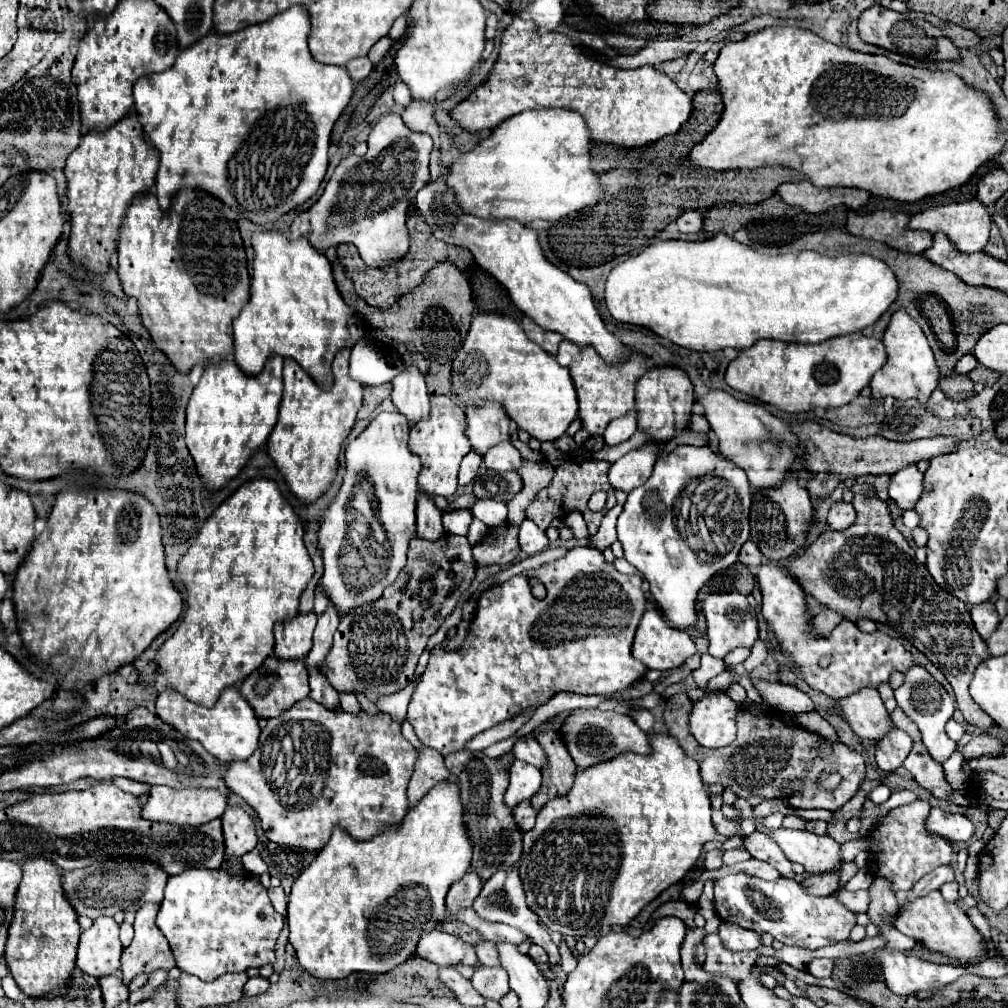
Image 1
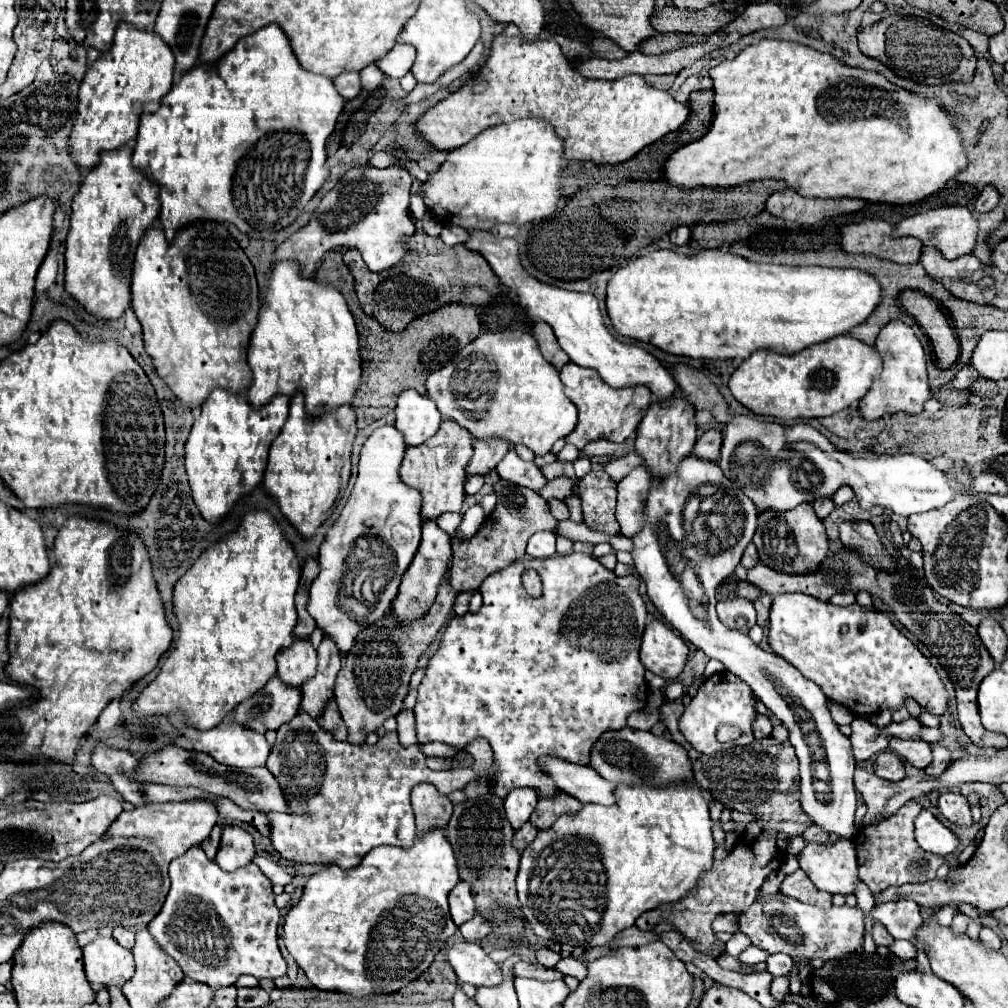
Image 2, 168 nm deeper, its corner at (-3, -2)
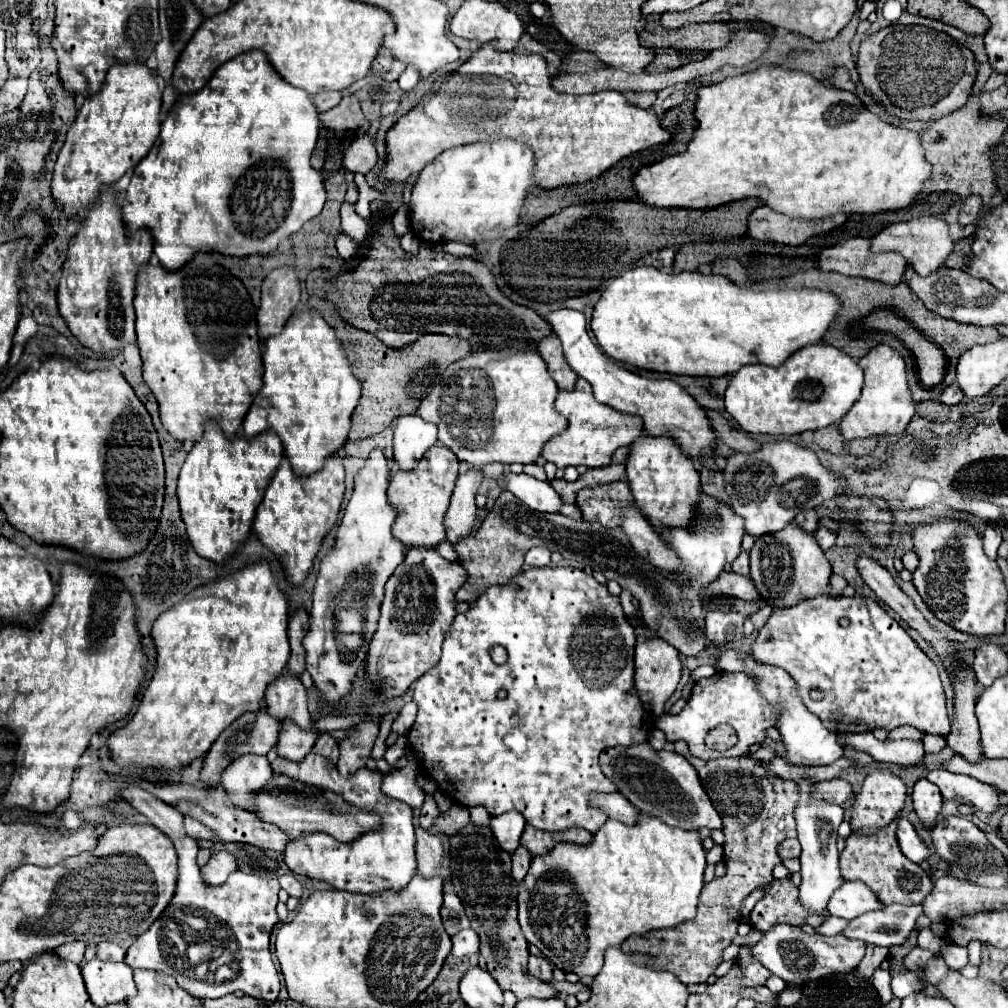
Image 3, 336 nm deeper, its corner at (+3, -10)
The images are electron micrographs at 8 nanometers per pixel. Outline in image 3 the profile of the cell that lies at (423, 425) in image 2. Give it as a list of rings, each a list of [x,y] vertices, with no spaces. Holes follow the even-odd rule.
[[[417,414],[399,416],[395,424],[393,456],[401,470],[411,470],[427,452],[429,446],[437,442],[437,426],[421,420]]]

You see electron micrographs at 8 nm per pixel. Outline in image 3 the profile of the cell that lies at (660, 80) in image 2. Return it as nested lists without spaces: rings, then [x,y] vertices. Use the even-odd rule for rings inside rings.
[[[625,92],[625,98],[641,108],[651,108],[657,100],[657,92]]]

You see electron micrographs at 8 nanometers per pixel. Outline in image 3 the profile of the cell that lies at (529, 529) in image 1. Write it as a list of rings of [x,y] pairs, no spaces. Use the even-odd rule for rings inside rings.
[[[531,548],[525,554],[525,564],[529,566],[549,566],[551,564],[551,552],[547,548]]]

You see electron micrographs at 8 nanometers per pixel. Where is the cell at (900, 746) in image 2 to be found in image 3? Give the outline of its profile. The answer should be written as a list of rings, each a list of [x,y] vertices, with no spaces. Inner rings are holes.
[[[935,768],[927,774],[927,778],[929,778],[929,782],[939,786],[943,798],[957,798],[957,800],[969,802],[983,812],[993,812],[999,806],[997,790],[989,784],[983,784],[983,782],[971,778],[971,776],[953,774],[949,770]]]

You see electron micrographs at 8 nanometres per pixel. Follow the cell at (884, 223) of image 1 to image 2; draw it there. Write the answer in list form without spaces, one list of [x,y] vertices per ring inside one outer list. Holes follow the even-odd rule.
[[[863,220],[841,228],[841,248],[849,254],[871,254],[895,264],[915,264],[923,244],[919,240],[893,238],[893,226],[883,220]]]

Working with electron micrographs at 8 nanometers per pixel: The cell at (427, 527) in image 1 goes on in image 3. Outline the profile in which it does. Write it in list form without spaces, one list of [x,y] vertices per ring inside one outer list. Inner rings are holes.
[[[409,548],[405,562],[385,584],[381,618],[367,652],[367,670],[381,678],[383,698],[403,694],[439,662],[441,642],[455,618],[455,592],[465,578],[467,572],[457,562],[441,558],[435,548]]]

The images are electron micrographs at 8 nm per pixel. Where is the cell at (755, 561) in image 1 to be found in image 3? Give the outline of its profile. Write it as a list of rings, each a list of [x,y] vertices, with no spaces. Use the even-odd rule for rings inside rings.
[[[741,552],[741,556],[733,562],[733,572],[737,574],[743,574],[743,576],[749,576],[749,554],[747,552]]]

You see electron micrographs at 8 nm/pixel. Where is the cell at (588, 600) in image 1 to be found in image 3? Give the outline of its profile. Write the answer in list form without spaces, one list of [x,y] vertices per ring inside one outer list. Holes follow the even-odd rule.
[[[571,566],[531,568],[525,572],[519,572],[507,584],[487,588],[481,594],[481,598],[477,598],[477,602],[465,614],[455,616],[445,636],[439,664],[431,668],[429,672],[425,672],[419,678],[419,682],[413,684],[413,702],[419,706],[419,712],[417,712],[417,720],[413,728],[409,730],[409,744],[413,752],[423,754],[421,770],[433,776],[435,782],[439,782],[439,790],[445,792],[457,804],[465,804],[465,806],[481,804],[487,808],[491,816],[497,816],[509,810],[519,810],[525,816],[527,824],[533,824],[539,830],[563,830],[563,828],[579,826],[589,832],[597,832],[601,824],[607,820],[607,816],[599,808],[593,808],[587,802],[587,796],[591,792],[615,790],[615,784],[607,780],[599,768],[599,752],[605,750],[607,746],[617,746],[617,744],[629,746],[629,744],[645,742],[649,736],[649,730],[655,726],[655,718],[641,706],[641,700],[635,698],[631,692],[635,688],[633,650],[635,650],[635,628],[627,620],[621,608],[619,596],[609,594],[607,586],[599,584],[593,576],[585,574],[579,568],[571,568]],[[497,644],[501,644],[509,654],[509,660],[505,664],[495,664],[491,660],[489,652]],[[499,690],[507,692],[505,698],[499,698],[497,694]]]

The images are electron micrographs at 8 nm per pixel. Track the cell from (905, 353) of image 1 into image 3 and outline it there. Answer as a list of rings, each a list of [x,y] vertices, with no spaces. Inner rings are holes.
[[[879,344],[873,350],[869,350],[869,354],[865,354],[859,360],[859,364],[865,372],[865,386],[863,386],[861,398],[841,420],[841,434],[847,440],[853,440],[853,438],[869,438],[869,436],[905,432],[909,420],[915,414],[915,402],[911,398],[911,390],[907,384],[905,358],[889,344]]]

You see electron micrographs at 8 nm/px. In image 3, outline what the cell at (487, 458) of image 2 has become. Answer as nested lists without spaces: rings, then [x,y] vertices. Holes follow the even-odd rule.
[[[469,468],[467,472],[459,474],[451,504],[445,516],[445,528],[447,528],[447,540],[453,544],[459,538],[471,534],[475,518],[477,518],[477,506],[475,506],[475,494],[481,486],[483,470]]]

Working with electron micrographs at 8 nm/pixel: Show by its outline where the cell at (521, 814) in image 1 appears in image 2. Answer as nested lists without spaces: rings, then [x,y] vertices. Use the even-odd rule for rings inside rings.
[[[527,822],[527,824],[523,824],[523,828],[521,828],[519,832],[515,832],[513,844],[515,844],[515,848],[517,848],[519,852],[523,852],[523,850],[535,840],[535,836],[537,836],[535,828],[531,828],[531,822]]]

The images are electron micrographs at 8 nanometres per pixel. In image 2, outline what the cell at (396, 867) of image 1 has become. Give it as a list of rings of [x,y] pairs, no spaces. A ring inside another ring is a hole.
[[[443,828],[431,830],[409,850],[379,846],[351,870],[341,870],[333,864],[325,866],[319,874],[309,878],[299,904],[291,908],[285,918],[285,948],[317,990],[345,992],[357,998],[399,992],[431,966],[443,944],[457,932],[447,906],[447,896],[457,882],[457,860]]]

